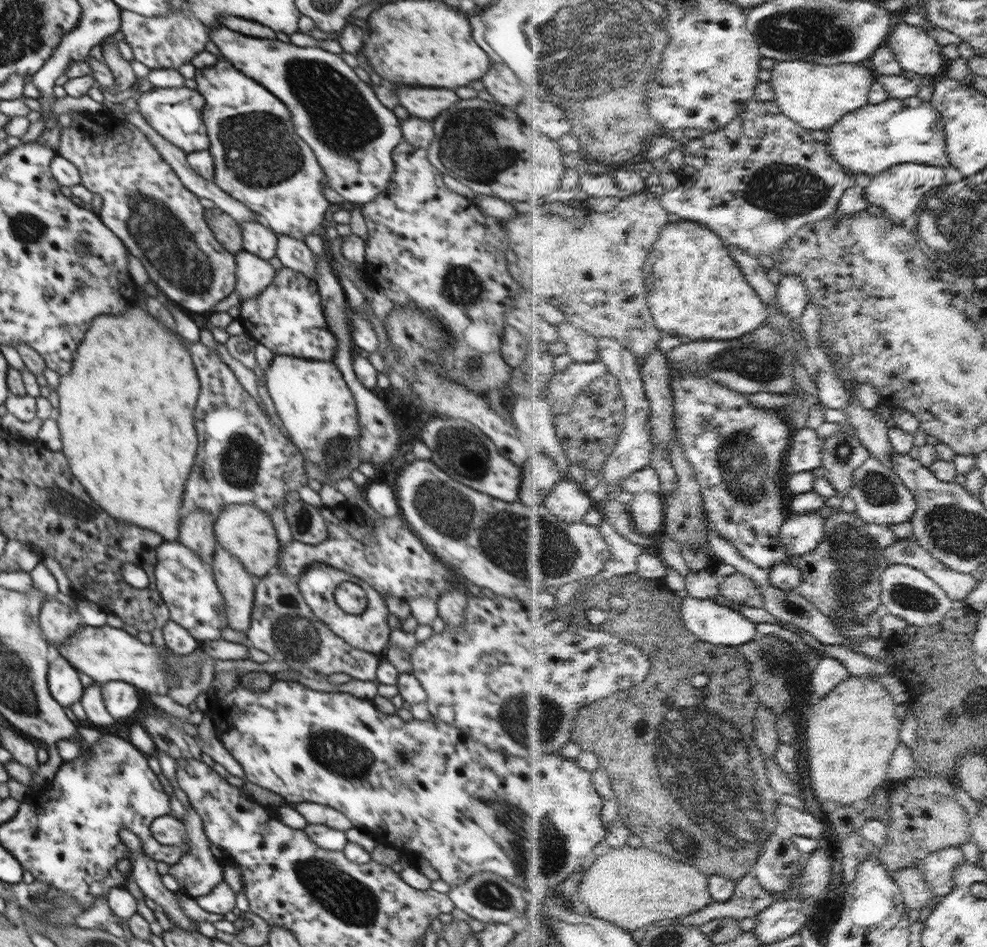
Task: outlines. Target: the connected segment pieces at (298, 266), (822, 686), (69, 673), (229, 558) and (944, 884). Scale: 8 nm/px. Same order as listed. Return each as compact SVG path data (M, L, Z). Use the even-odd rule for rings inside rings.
M278 234L276 257L281 260L284 267L304 273L317 282L315 256L303 240Z
M822 657L811 676L813 695L819 699L826 698L851 676L851 670L838 658Z
M62 656L49 664L47 683L51 695L63 707L72 706L83 695L84 688L78 679L78 670Z
M219 545L213 556L212 571L224 599L227 626L246 637L251 627L256 580L241 562Z
M949 847L924 860L926 880L936 896L945 897L956 888L956 869L967 860L962 847Z

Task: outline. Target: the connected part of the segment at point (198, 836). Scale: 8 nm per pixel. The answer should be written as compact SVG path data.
M186 808L186 810L188 815L186 814L183 820L178 820L171 814L166 815L161 818L160 822L152 824L150 830L152 837L162 845L174 847L188 843L188 852L180 857L179 862L170 866L168 874L176 879L181 892L195 899L212 892L220 882L224 882L224 868L219 859L214 857L210 851L211 843L206 837L200 815L193 808Z

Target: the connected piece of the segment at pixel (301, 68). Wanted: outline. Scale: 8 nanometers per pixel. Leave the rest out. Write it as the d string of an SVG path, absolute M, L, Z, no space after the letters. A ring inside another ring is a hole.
M214 26L210 40L218 46L222 56L228 58L242 74L259 82L288 107L296 134L312 149L316 161L325 172L327 184L344 200L363 205L374 200L389 185L395 167L392 152L403 139L401 120L378 102L370 84L359 79L354 69L338 54L320 47L296 46L277 38L252 38L236 34L224 26Z

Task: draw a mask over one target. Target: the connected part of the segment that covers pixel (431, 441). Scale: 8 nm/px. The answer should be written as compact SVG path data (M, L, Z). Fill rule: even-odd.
M434 418L424 424L422 442L430 449L429 460L456 482L503 502L519 500L521 467L504 458L492 440L471 423L461 419Z

